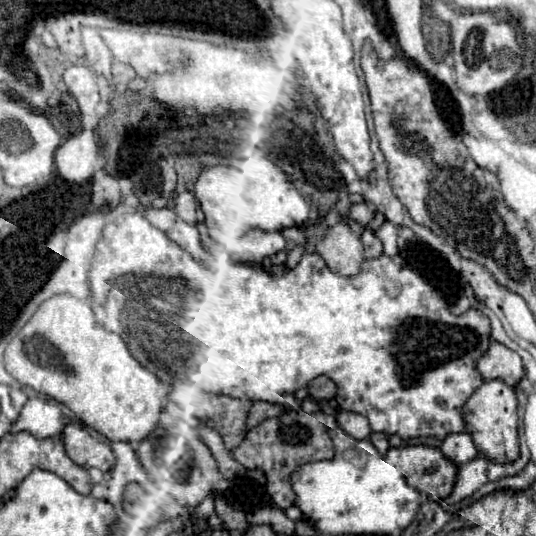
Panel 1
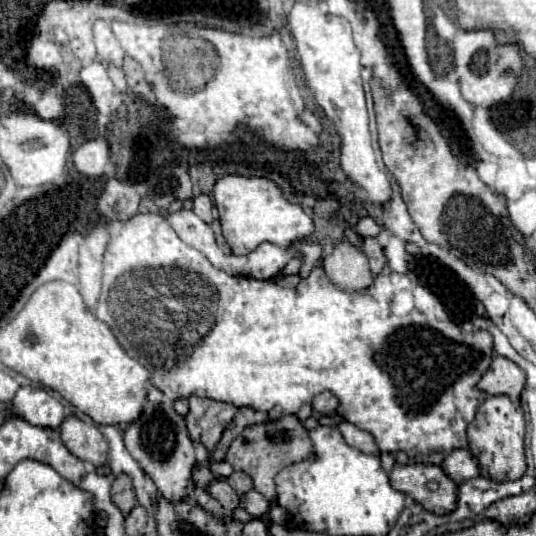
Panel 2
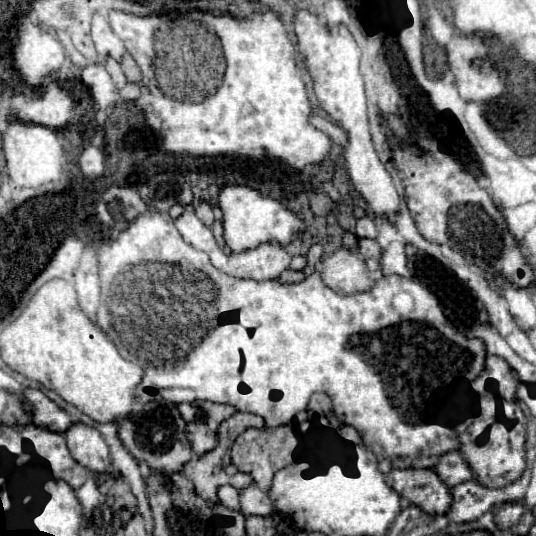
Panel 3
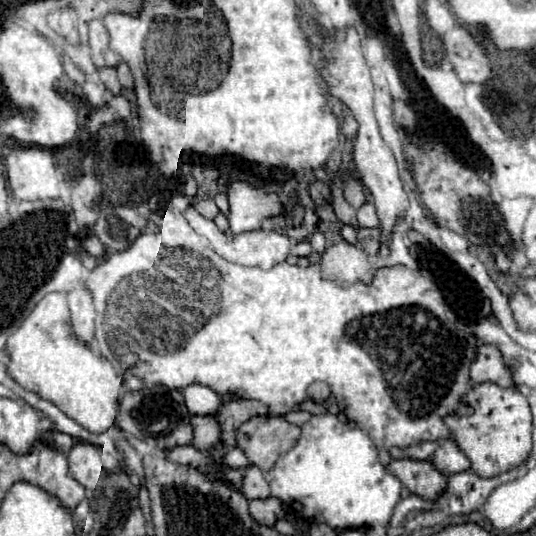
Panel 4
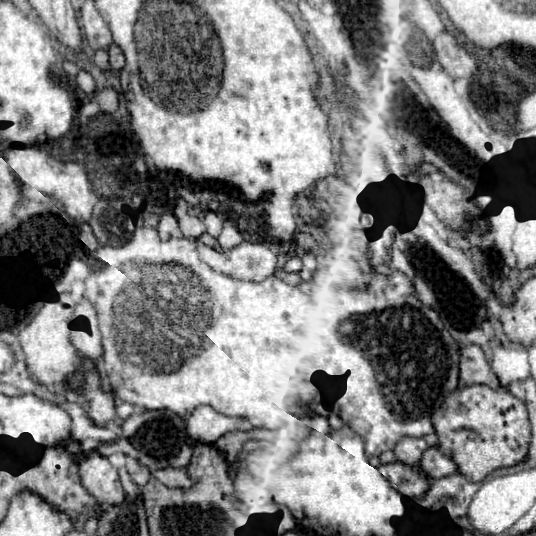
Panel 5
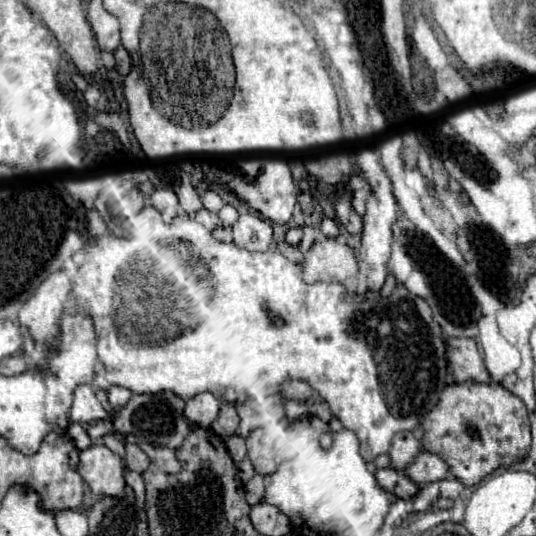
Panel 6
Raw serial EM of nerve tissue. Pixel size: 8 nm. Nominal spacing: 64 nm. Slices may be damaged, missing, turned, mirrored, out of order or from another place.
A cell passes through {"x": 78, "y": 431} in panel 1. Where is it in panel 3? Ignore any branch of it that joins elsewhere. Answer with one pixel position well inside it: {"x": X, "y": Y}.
{"x": 85, "y": 443}

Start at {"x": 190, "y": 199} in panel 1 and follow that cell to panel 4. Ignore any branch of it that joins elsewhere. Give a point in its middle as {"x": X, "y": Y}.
{"x": 207, "y": 207}

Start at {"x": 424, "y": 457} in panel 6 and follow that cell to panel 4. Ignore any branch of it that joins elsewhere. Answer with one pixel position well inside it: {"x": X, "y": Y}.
{"x": 449, "y": 460}

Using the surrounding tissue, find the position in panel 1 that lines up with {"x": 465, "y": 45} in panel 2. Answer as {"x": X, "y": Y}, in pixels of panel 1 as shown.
{"x": 457, "y": 31}

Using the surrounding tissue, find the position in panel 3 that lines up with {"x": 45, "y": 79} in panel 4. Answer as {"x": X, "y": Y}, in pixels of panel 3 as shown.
{"x": 47, "y": 66}

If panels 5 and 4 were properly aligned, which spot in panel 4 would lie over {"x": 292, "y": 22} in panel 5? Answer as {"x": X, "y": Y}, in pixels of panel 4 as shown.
{"x": 303, "y": 7}

